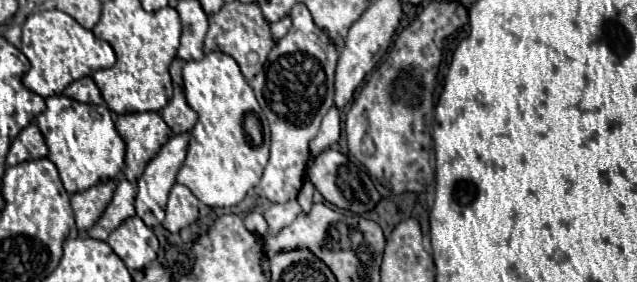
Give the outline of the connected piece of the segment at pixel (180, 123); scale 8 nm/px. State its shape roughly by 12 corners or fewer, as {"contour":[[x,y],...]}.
{"contour":[[171,69],[173,97],[161,117],[179,135],[193,129],[197,113],[185,101],[179,69]]}

